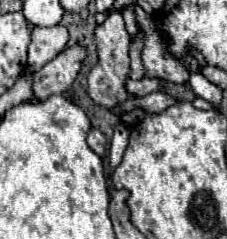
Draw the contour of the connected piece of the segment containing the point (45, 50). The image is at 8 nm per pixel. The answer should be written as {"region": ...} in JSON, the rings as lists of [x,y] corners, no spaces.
{"region":[[[62,25],[54,27],[36,27],[32,31],[32,43],[28,47],[28,71],[42,69],[52,61],[62,47],[68,43],[68,29]]]}

